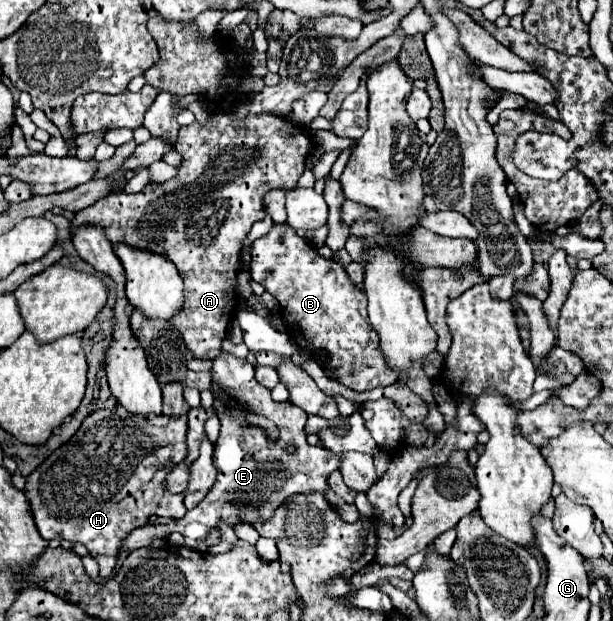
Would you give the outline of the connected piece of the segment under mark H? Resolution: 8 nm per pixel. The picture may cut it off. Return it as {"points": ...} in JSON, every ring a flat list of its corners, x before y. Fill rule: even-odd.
{"points":[[100,409,86,417,78,433,60,449,56,449,28,479,24,495,32,507,36,529,44,539,68,539,86,545,92,557,98,559,102,577,108,577,116,565,122,537,132,529,146,525,150,513,170,519,182,519,186,507,182,495,172,495,162,489,162,477,170,465,178,465,186,457,186,417,130,417,126,409]]}

